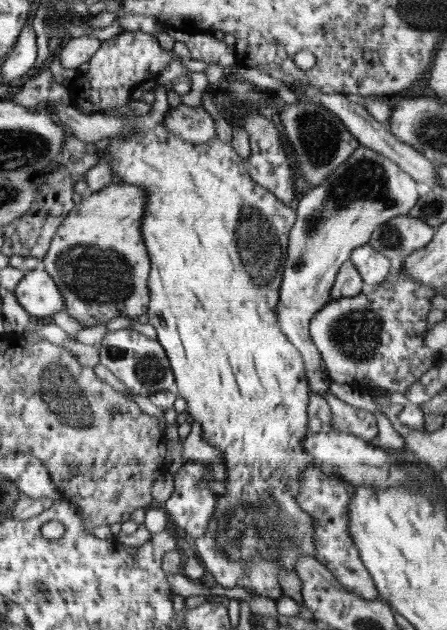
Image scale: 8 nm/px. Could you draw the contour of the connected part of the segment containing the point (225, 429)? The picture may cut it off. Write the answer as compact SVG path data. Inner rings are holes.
M123 31L109 40L101 41L100 48L90 58L94 64L94 68L88 70L86 76L86 86L84 86L84 94L80 98L80 106L78 110L82 110L84 116L92 116L92 114L104 114L104 112L112 112L116 110L116 114L126 118L126 130L128 135L124 132L124 137L114 138L104 142L104 146L100 147L101 161L108 162L111 165L111 172L113 173L113 181L117 184L132 184L147 193L148 204L144 209L143 218L141 221L141 233L144 244L148 251L150 259L150 272L147 280L147 288L149 292L150 306L147 314L149 323L156 329L157 341L164 348L170 368L173 370L175 378L175 391L186 400L186 410L193 418L195 425L201 431L201 440L209 446L218 448L222 452L222 460L226 466L226 493L220 495L219 506L217 506L216 514L209 524L208 533L204 533L202 537L196 538L194 546L200 554L202 562L204 562L205 570L212 573L215 580L223 587L234 588L248 588L252 590L252 594L256 596L267 596L272 600L277 601L283 596L284 590L280 586L280 564L284 562L282 552L288 552L292 558L296 556L312 556L316 558L316 547L312 541L312 517L304 512L296 501L296 494L300 490L300 476L315 464L314 457L308 453L304 453L303 442L308 436L308 407L311 402L310 380L307 378L306 361L303 359L302 353L292 341L288 340L287 333L280 328L279 316L276 313L276 308L280 303L280 292L283 285L283 274L286 270L286 246L288 244L288 232L291 232L292 224L297 220L297 213L294 210L294 205L286 205L280 201L276 196L273 196L266 188L259 186L249 176L248 164L239 156L237 150L230 143L225 143L216 136L214 139L206 142L206 144L195 144L194 141L184 141L180 137L176 137L162 121L159 122L155 130L148 130L148 132L134 133L134 122L138 120L138 114L130 107L131 91L134 90L138 84L156 78L170 60L170 54L160 48L160 44L156 42L153 34L142 31L128 32ZM102 60L102 100L100 100L100 68L98 62Z

